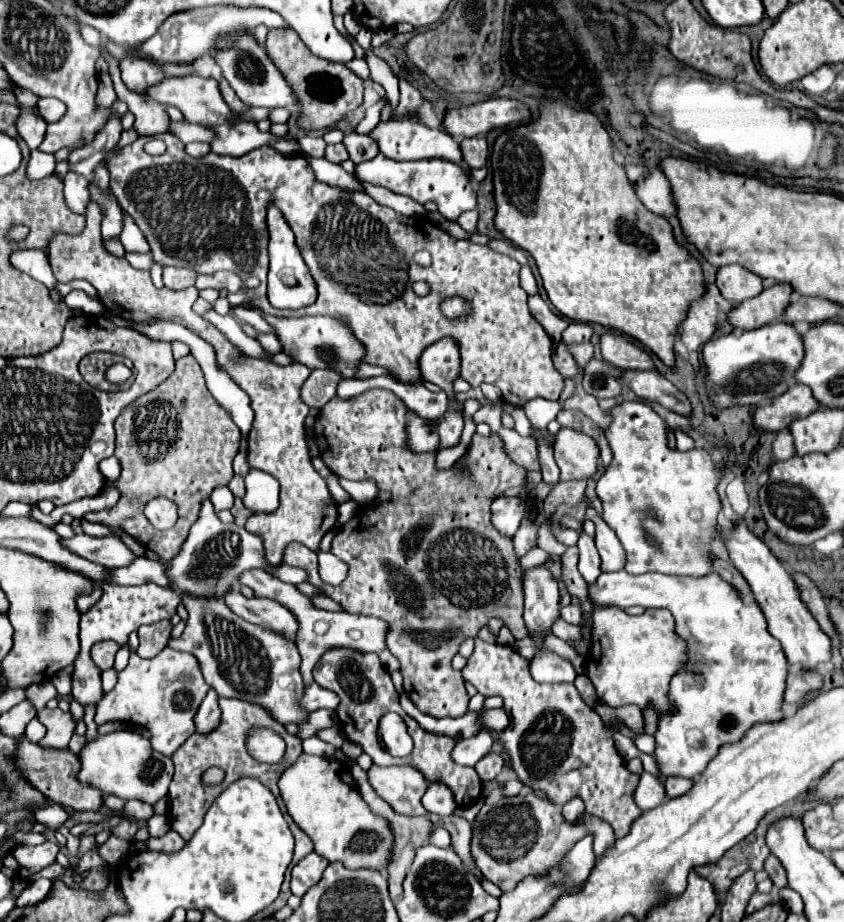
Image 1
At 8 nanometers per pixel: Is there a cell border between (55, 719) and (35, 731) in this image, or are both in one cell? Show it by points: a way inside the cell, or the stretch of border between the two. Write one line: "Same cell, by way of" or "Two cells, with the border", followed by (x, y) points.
Two cells, with the border (36, 717), (47, 729), (45, 737), (39, 743)

